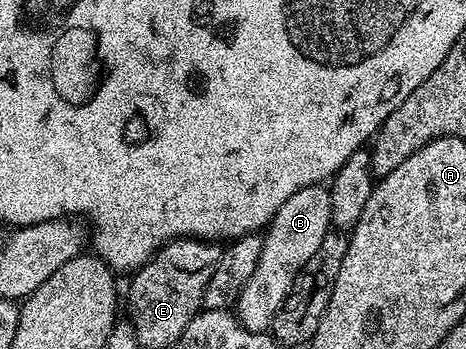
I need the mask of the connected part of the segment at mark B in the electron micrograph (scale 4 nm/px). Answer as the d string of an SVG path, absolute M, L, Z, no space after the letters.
M323 185L297 189L297 193L293 193L293 197L289 197L289 201L281 205L281 209L277 209L265 228L257 269L253 269L253 277L245 281L245 289L241 289L233 308L240 325L250 331L266 332L270 328L273 317L287 300L287 294L291 291L301 265L305 265L305 261L313 257L313 252L332 227L329 190Z

